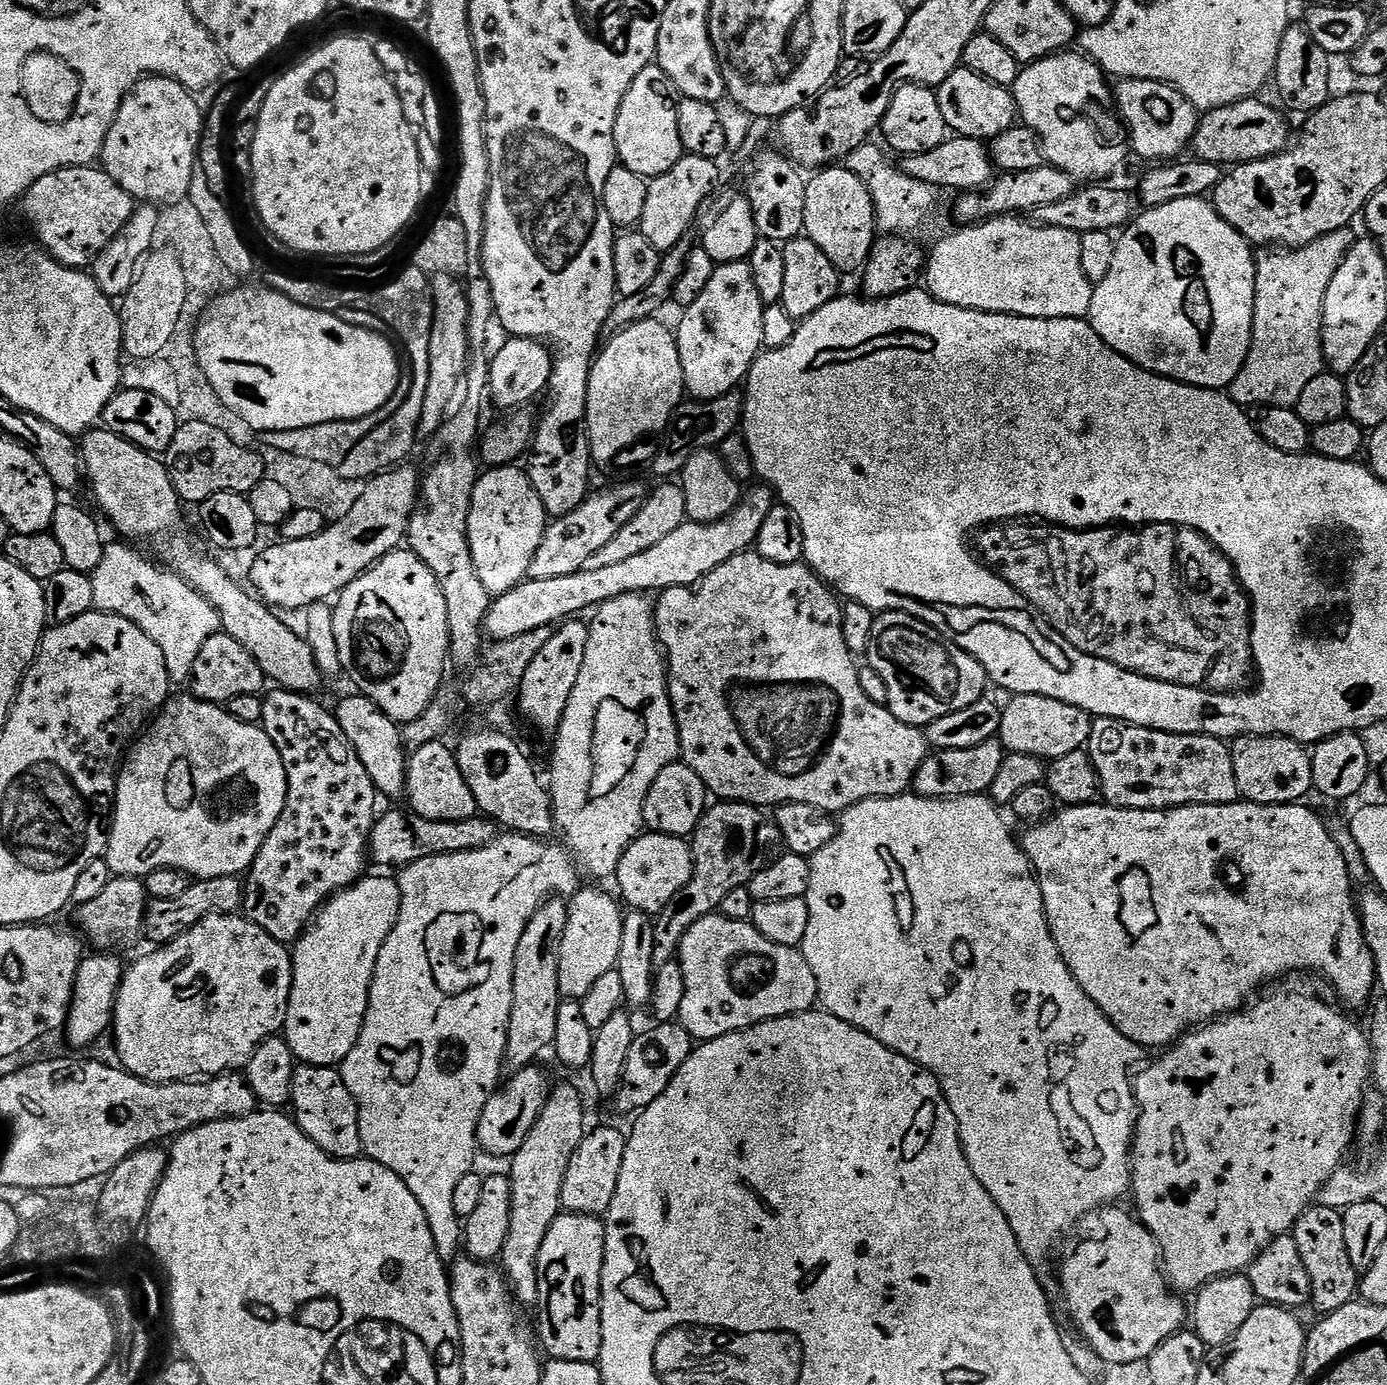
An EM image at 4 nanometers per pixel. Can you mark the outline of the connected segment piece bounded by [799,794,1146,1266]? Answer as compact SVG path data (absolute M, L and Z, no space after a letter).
M901 794L899 796L885 796L878 800L863 800L839 813L838 827L834 838L830 838L830 842L826 842L826 846L822 846L822 850L818 850L818 854L814 854L810 858L812 869L810 870L810 886L806 897L810 910L810 923L806 925L806 938L802 938L799 949L803 952L810 970L814 970L818 1004L823 1011L830 1013L834 1018L842 1018L842 1022L850 1022L850 1026L870 1034L870 1038L878 1038L878 1042L882 1042L882 1046L910 1058L916 1064L921 1064L923 1068L933 1072L937 1080L940 1081L940 1089L944 1091L946 1102L950 1106L950 1110L954 1110L954 1118L958 1122L958 1130L960 1131L960 1144L964 1147L964 1153L970 1162L970 1170L974 1170L974 1178L978 1178L978 1182L982 1182L986 1194L990 1194L990 1198L994 1198L994 1202L1002 1210L1002 1214L1006 1214L1006 1222L1010 1222L1010 1230L1014 1230L1014 1238L1018 1238L1018 1246L1022 1250L1022 1254L1026 1254L1026 1258L1033 1266L1040 1266L1040 1263L1047 1258L1048 1251L1052 1248L1052 1240L1058 1239L1075 1220L1082 1219L1087 1212L1099 1213L1105 1206L1115 1205L1120 1202L1123 1196L1127 1197L1129 1195L1132 1186L1132 1166L1130 1163L1132 1135L1136 1133L1137 1110L1134 1080L1130 1072L1128 1076L1128 1067L1136 1063L1136 1065L1139 1065L1141 1063L1139 1060L1146 1056L1146 1052L1139 1044L1130 1042L1130 1038L1123 1036L1112 1025L1110 1018L1106 1018L1106 1014L1102 1014L1102 1010L1090 999L1086 990L1082 990L1082 986L1078 986L1078 982L1070 974L1070 970L1050 934L1050 926L1044 913L1040 882L1036 879L1036 873L1032 871L1032 864L1028 860L1028 855L1024 853L1017 837L1016 840L1012 837L1012 832L1008 829L1007 822L1000 817L1000 812L1001 809L984 794L956 796L953 800L935 800L915 794Z

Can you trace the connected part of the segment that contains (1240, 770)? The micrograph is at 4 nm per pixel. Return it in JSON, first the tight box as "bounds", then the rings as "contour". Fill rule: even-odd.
{"bounds":[1231,736,1313,804],"contour":[[[1238,736],[1231,741],[1232,761],[1234,762],[1234,778],[1238,778],[1238,790],[1241,797],[1250,804],[1294,804],[1305,799],[1307,792],[1313,791],[1312,787],[1312,758],[1309,749],[1299,740],[1292,740],[1288,736]]]}

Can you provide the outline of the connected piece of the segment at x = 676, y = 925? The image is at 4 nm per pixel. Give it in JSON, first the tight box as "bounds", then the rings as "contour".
{"bounds":[654,802,784,968],"contour":[[[716,802],[705,811],[704,817],[700,819],[700,825],[696,827],[690,837],[692,849],[690,882],[682,891],[674,894],[674,898],[670,898],[670,902],[666,902],[666,906],[654,920],[656,926],[654,930],[656,968],[666,966],[677,959],[682,938],[688,933],[690,926],[694,926],[694,922],[698,922],[704,916],[713,915],[719,909],[722,898],[726,898],[726,894],[730,894],[730,890],[738,890],[747,886],[754,878],[754,874],[761,872],[767,864],[773,864],[782,855],[784,839],[778,826],[769,817],[767,820],[760,812],[763,811],[757,805],[739,802]]]}

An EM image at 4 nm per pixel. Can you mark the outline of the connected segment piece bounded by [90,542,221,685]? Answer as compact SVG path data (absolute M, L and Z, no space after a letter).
M105 543L102 562L90 574L94 586L94 608L98 612L109 612L126 618L162 650L166 658L166 670L173 685L187 685L192 678L194 661L206 638L221 631L220 615L181 576L168 571L159 563L147 560L135 552L127 543Z

